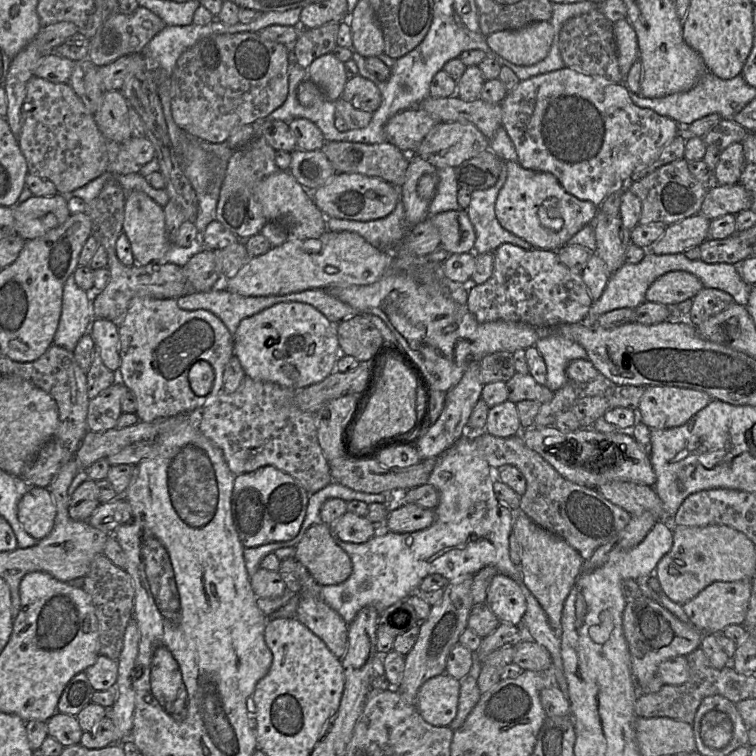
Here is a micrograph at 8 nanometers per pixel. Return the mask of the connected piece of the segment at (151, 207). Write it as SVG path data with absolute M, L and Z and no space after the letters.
M131 191L126 195L123 232L130 241L135 264L145 266L156 263L173 263L180 267L187 261L186 251L176 247L167 236L163 207L142 191Z

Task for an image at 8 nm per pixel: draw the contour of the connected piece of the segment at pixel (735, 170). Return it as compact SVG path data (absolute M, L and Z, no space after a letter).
M735 142L721 151L713 173L713 183L734 185L739 183L744 168L744 152L741 142Z

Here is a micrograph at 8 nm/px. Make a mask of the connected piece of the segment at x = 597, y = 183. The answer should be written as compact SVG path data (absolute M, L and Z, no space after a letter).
M567 67L520 81L513 90L508 92L506 97L501 102L501 107L502 127L506 130L515 146L518 155L518 163L526 169L549 172L553 174L565 191L580 200L590 201L597 207L600 206L602 201L610 192L626 187L630 182L631 175L634 172L641 170L655 161L660 155L662 149L672 139L674 139L674 137L679 135L681 131L681 126L673 119L661 116L649 108L640 108L636 106L632 102L630 90L626 87L624 82L608 82L599 77Z

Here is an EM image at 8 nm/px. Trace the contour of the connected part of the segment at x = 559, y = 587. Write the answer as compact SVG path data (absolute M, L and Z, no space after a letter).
M514 511L512 531L522 546L521 572L525 585L538 600L556 636L562 636L562 611L584 559L563 538L535 524L523 511Z

